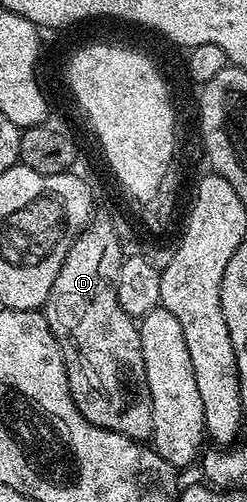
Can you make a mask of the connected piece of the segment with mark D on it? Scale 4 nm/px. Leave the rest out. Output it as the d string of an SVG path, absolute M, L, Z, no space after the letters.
M106 222L95 224L79 244L72 242L61 271L49 290L49 298L41 311L47 317L49 330L63 355L69 378L69 390L77 410L90 424L125 434L130 440L146 441L153 426L153 406L149 394L149 382L145 378L145 342L139 333L136 317L130 316L121 306L117 294L119 271L124 256L119 245L119 236L111 236Z

